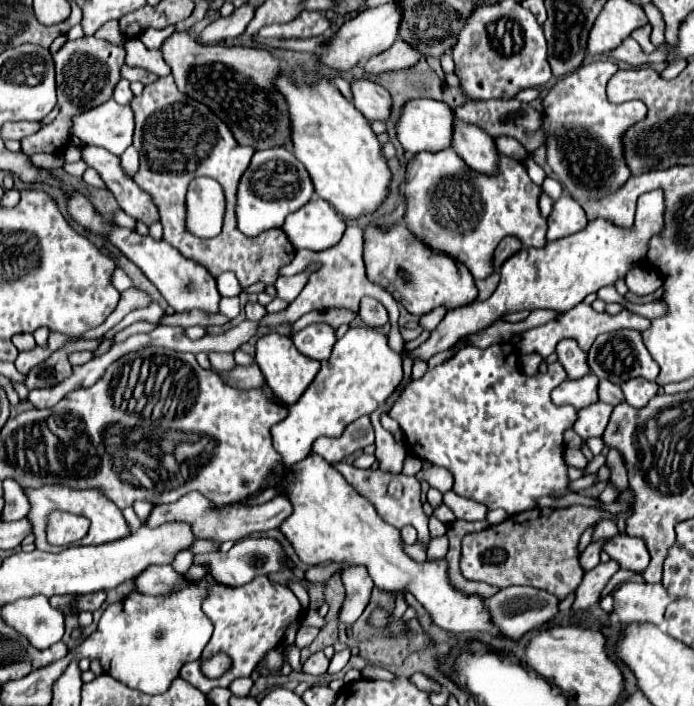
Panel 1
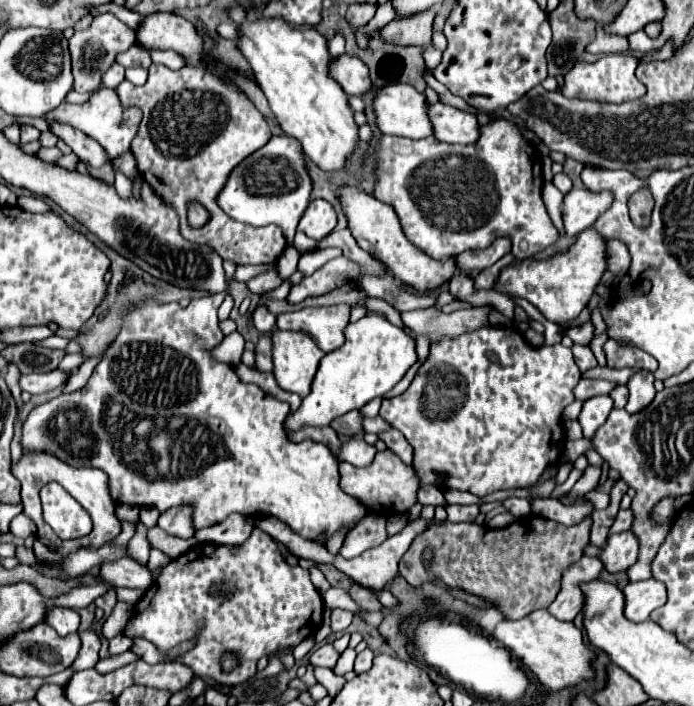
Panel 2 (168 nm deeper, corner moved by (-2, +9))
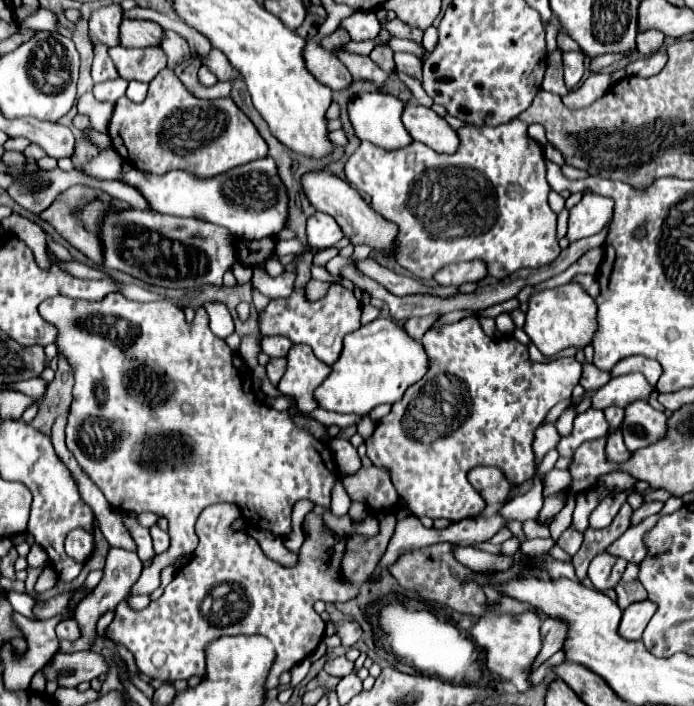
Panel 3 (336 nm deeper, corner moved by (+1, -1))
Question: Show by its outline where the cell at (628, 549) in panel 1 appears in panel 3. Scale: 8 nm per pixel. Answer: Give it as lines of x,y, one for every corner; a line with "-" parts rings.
600,553
592,559
590,569
588,569
588,577
598,591
614,589
626,569
626,563
628,563
626,559
620,559
616,555

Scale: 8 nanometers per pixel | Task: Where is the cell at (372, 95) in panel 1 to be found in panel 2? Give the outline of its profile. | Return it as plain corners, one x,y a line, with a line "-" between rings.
347,53
329,59
329,75
341,85
347,95
361,97
371,87
367,65

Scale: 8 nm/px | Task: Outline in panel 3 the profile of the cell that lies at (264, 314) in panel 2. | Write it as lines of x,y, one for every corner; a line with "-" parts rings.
280,335
262,337
262,351
270,357
286,357
290,347
292,347
292,341
286,337
280,337

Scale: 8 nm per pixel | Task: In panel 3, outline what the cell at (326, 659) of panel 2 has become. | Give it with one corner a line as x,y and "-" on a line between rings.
334,657
324,663
324,671
334,677
344,677
354,671
354,663
350,663
346,657

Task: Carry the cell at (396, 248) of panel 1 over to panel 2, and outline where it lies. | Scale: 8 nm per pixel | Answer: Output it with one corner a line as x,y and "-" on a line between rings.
351,185
341,187
337,191
337,199
343,207
345,217
347,217
349,231
353,233
355,241
363,247
363,251
369,251
371,257
383,261
395,277
399,277
403,283
411,285
415,291
423,293
423,291
429,291
429,289
437,289
439,285
449,281
455,273
459,273
453,259
435,261
435,259
427,257
423,251
415,249
415,245
411,245
407,241
407,237
405,237
405,233
399,225
399,217
391,209
391,205
381,203
373,195
365,193
361,187
351,187

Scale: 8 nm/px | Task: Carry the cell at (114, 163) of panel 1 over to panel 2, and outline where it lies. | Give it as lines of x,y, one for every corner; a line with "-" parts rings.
47,119
47,125
51,133
55,133
61,141
65,141
81,161
89,163
91,167
101,167
107,161
107,153
101,149
101,145
91,137
87,137
85,133
81,133
79,129
51,119

